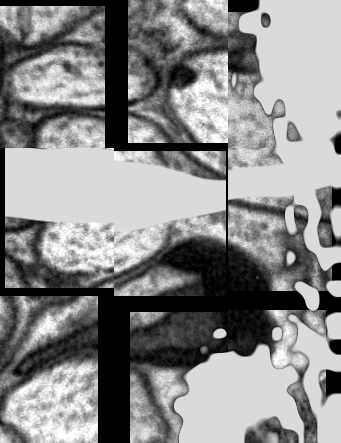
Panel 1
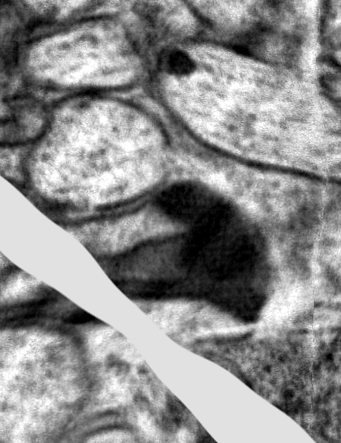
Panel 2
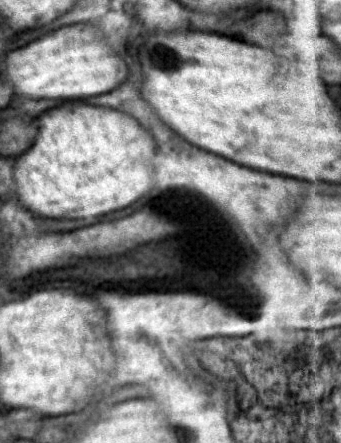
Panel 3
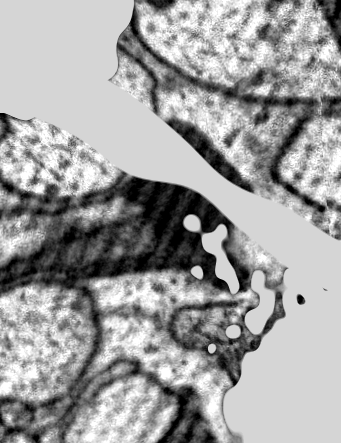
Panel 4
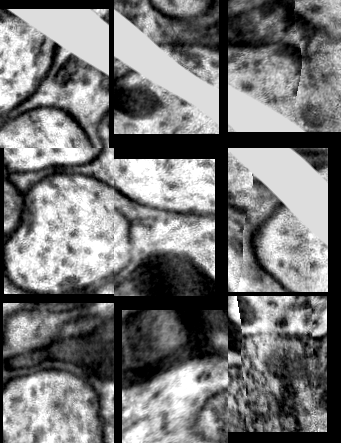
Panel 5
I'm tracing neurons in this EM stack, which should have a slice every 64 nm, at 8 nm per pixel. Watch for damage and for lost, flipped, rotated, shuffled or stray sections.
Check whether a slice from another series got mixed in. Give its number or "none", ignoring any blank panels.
none

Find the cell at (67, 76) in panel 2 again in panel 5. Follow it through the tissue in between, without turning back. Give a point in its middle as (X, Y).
(46, 141)

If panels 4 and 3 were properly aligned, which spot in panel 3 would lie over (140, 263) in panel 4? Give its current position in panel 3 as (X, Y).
(151, 287)

